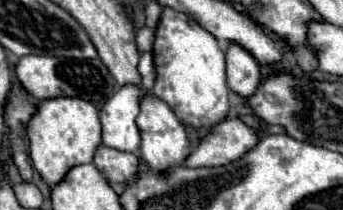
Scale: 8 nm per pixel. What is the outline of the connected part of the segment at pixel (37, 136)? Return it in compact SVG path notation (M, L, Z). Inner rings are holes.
M46 98L36 104L36 112L26 124L26 134L30 140L30 160L34 168L42 174L46 184L56 184L66 176L66 172L76 164L92 162L94 150L100 140L100 120L98 110L92 102L84 98Z

